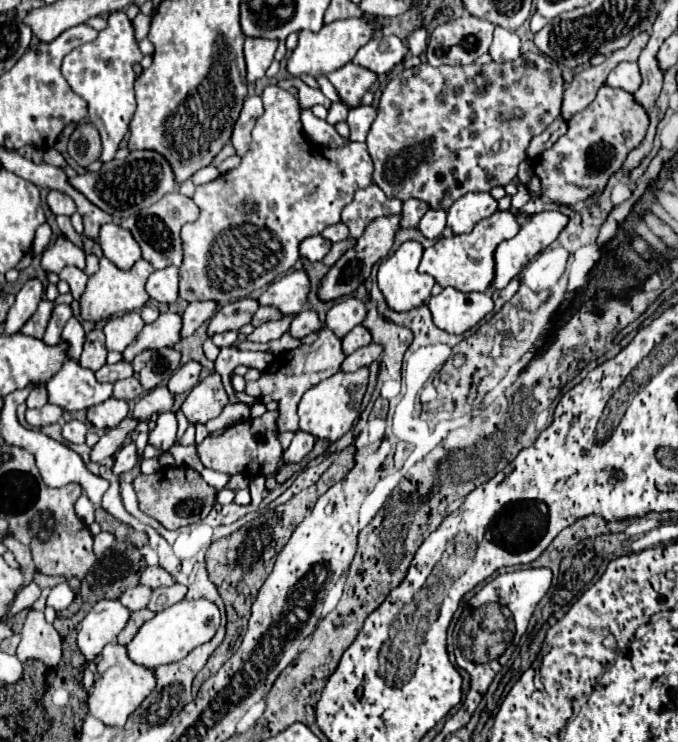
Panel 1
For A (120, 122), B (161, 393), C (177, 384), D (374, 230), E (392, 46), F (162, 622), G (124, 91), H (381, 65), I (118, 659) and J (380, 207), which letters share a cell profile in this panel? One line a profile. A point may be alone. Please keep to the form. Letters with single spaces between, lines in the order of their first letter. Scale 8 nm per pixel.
A G
B
C
D
E H
F
I
J

